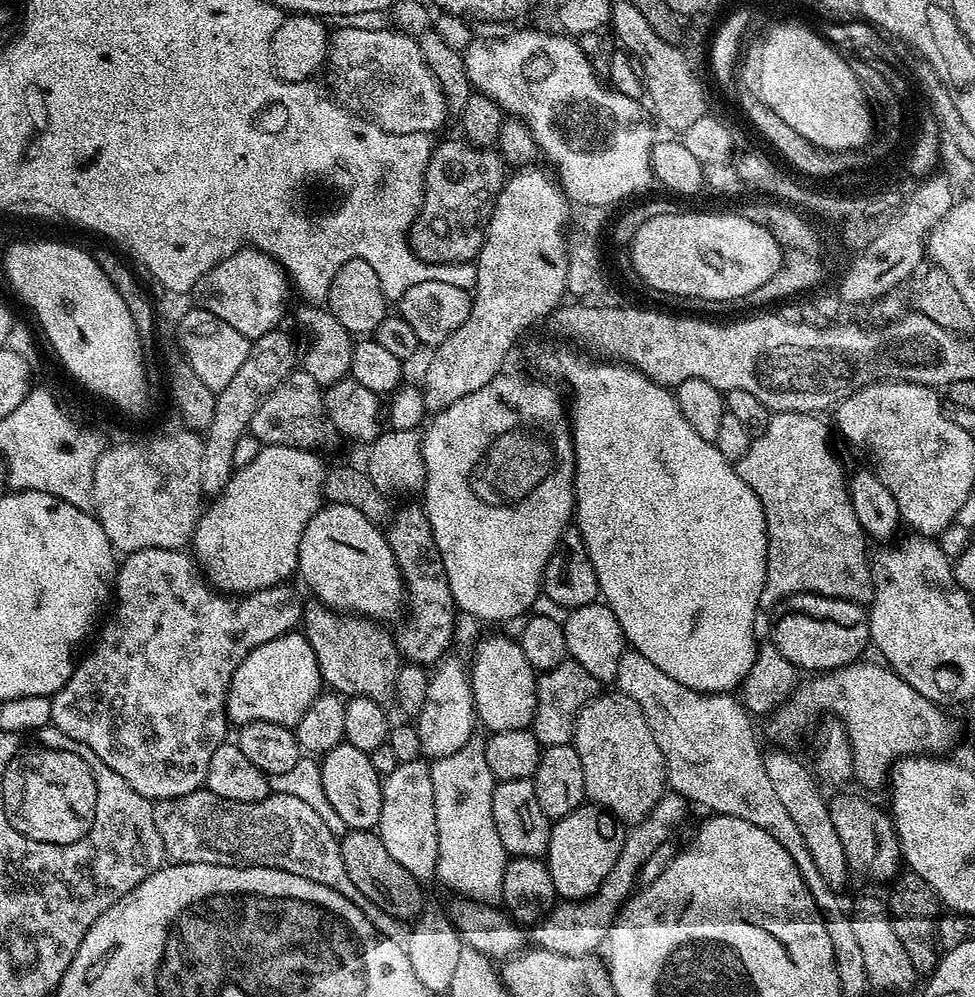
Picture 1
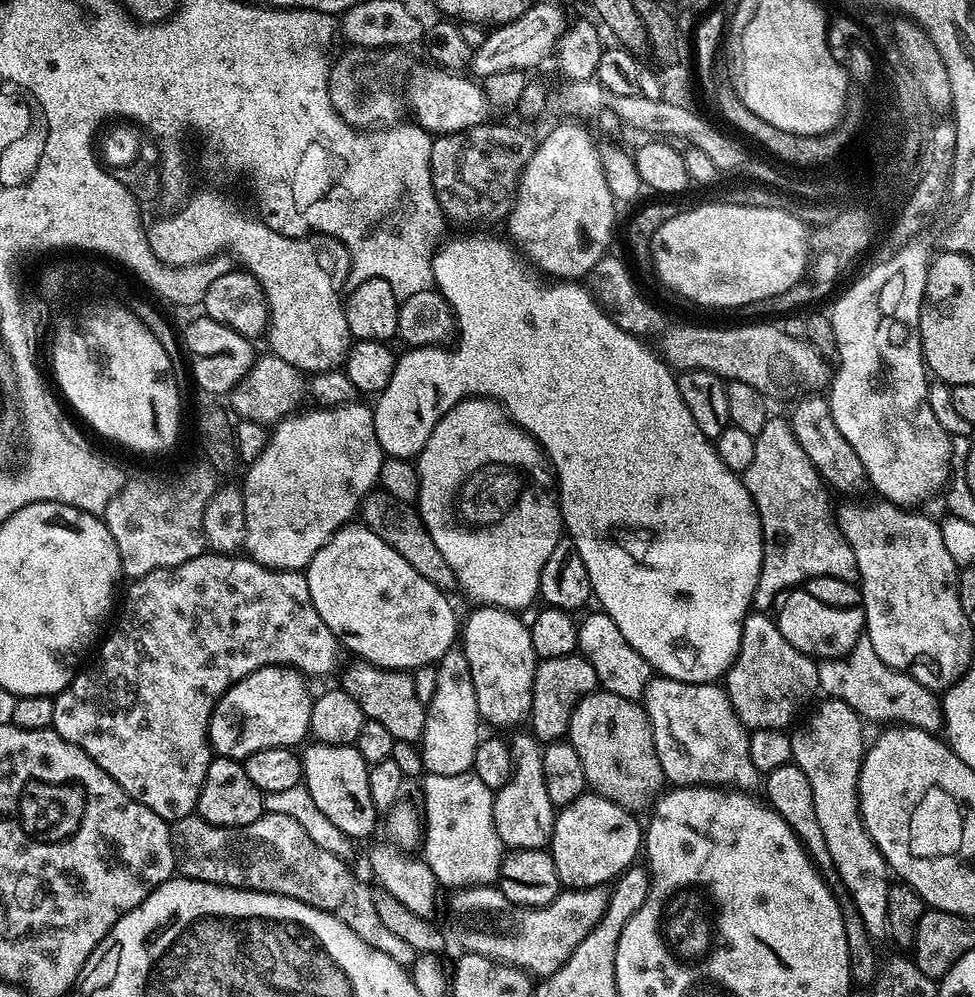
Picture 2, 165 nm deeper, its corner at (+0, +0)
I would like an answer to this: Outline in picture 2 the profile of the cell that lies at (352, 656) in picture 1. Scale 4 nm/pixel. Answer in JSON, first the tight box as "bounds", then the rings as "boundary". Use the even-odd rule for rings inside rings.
{"bounds":[342,662,428,744],"boundary":[[[356,662],[356,665],[344,676],[342,687],[345,692],[362,706],[365,720],[373,720],[386,726],[396,740],[416,744],[421,739],[426,726],[428,709],[414,690],[412,672],[398,672],[389,668],[379,668],[373,664]]]}

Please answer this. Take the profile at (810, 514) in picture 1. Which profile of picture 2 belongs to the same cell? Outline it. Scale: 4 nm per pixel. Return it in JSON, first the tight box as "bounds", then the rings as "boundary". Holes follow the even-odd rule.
{"bounds":[742,415,857,609],"boundary":[[[773,415],[766,426],[762,426],[762,434],[758,434],[754,442],[754,458],[742,474],[742,479],[746,490],[752,495],[764,527],[762,570],[758,574],[758,586],[752,599],[757,609],[771,609],[789,590],[808,582],[804,580],[820,580],[823,576],[829,576],[832,580],[857,579],[854,550],[850,550],[850,542],[846,542],[836,525],[833,505],[828,505],[826,485],[810,458],[806,458],[806,450],[798,446],[798,440],[794,438],[792,428],[783,415]]]}

